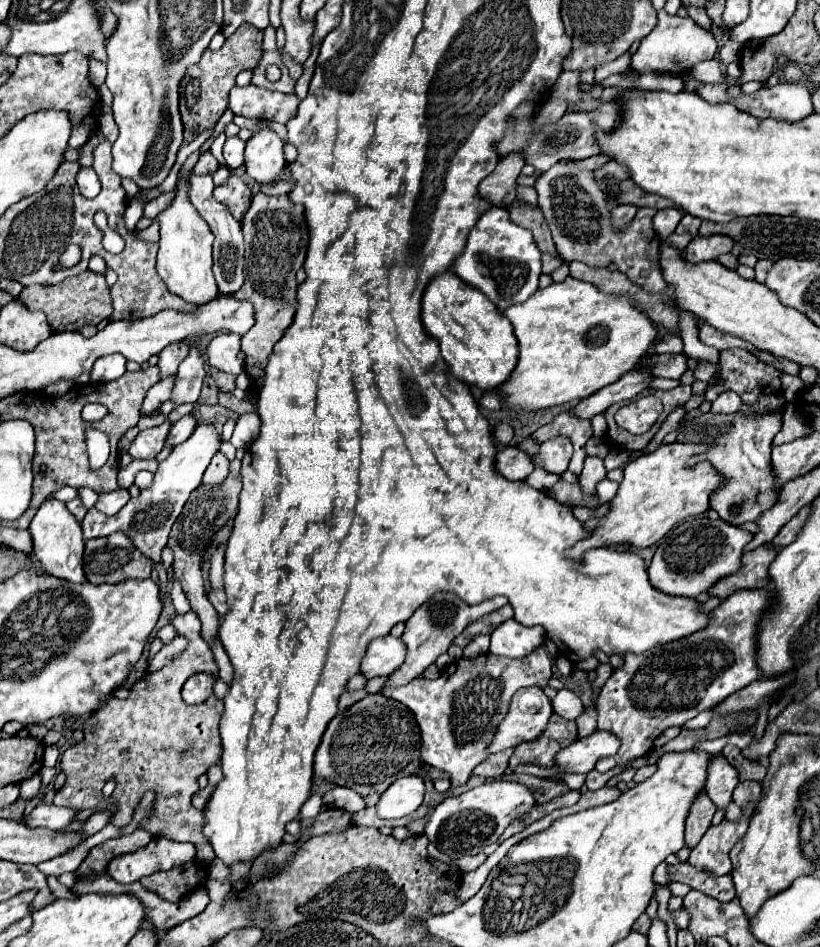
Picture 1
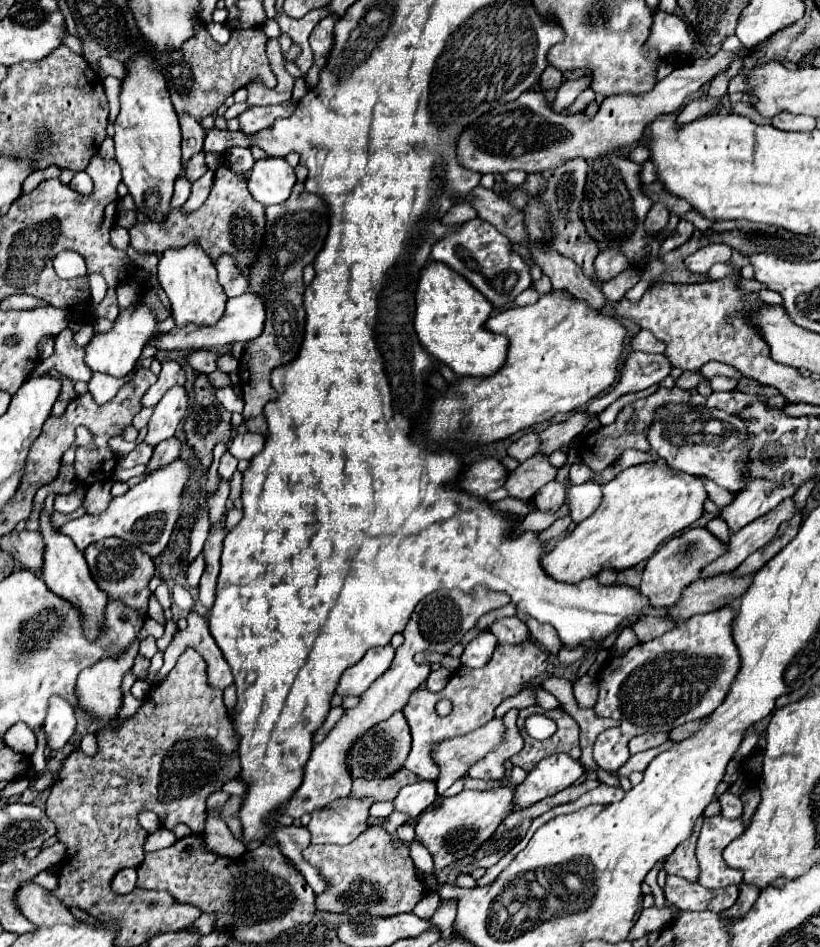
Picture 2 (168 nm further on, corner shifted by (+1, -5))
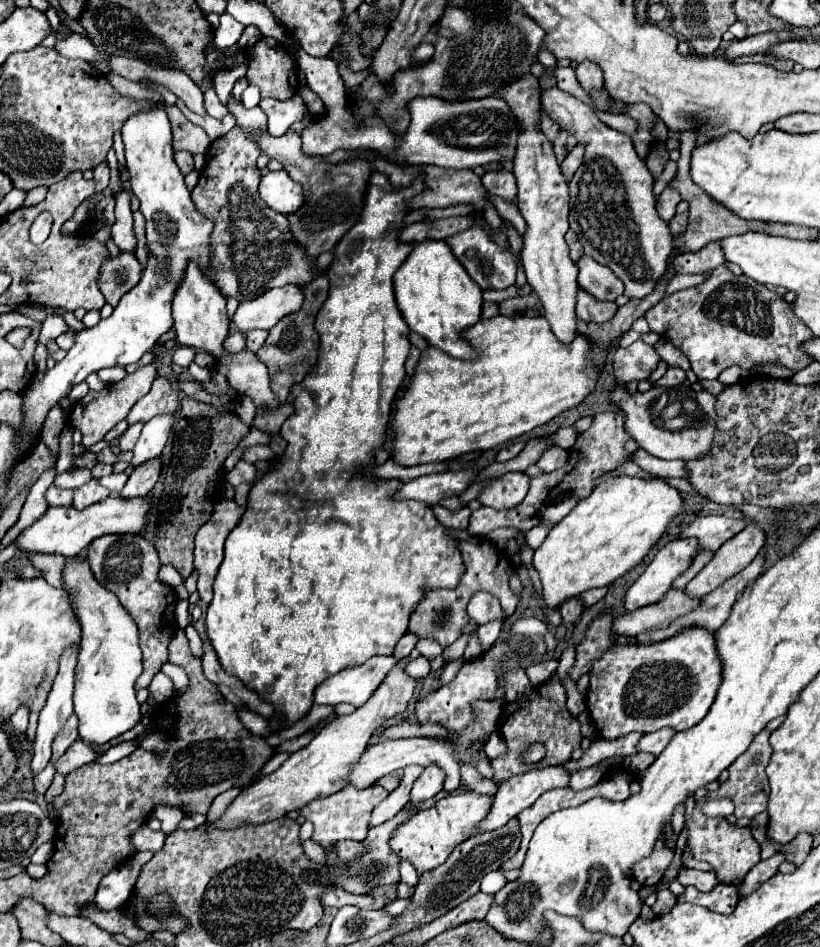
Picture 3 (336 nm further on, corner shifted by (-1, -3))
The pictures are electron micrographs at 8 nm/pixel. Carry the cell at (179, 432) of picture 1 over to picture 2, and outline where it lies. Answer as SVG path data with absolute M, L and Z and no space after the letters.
M170 437L170 439L166 439L154 447L154 455L152 455L148 467L152 471L160 469L160 467L172 463L174 459L178 459L178 453L180 453L180 441L176 437Z

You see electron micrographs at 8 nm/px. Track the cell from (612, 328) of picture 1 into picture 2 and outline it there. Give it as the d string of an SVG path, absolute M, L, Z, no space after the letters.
M550 291L542 295L534 305L512 307L492 315L486 321L486 329L502 333L510 339L508 361L492 377L472 379L462 377L442 397L432 403L432 415L428 421L428 437L432 441L462 439L466 443L492 443L510 437L516 431L528 429L534 423L548 421L556 413L568 413L584 407L590 399L604 393L618 379L618 359L626 345L626 327L614 317L604 315L598 309L590 309L586 301L570 297L564 291Z

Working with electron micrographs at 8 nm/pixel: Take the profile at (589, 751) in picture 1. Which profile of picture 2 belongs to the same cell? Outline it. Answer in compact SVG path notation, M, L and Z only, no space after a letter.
M556 753L538 763L528 777L514 789L514 809L524 809L542 801L544 797L556 795L570 787L578 777L584 775L584 765L578 759Z

